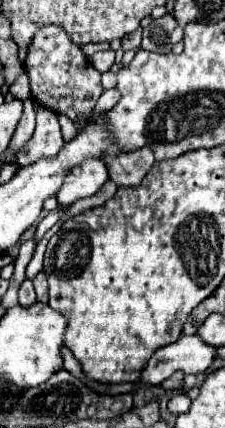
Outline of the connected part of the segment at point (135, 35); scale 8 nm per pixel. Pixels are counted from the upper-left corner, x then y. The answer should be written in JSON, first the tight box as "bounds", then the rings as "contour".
{"bounds":[121,27,143,51],"contour":[[[139,27],[137,31],[133,31],[133,33],[129,33],[125,39],[121,39],[125,51],[129,51],[129,49],[139,49],[139,47],[141,47],[141,31],[143,31],[143,29]]]}

